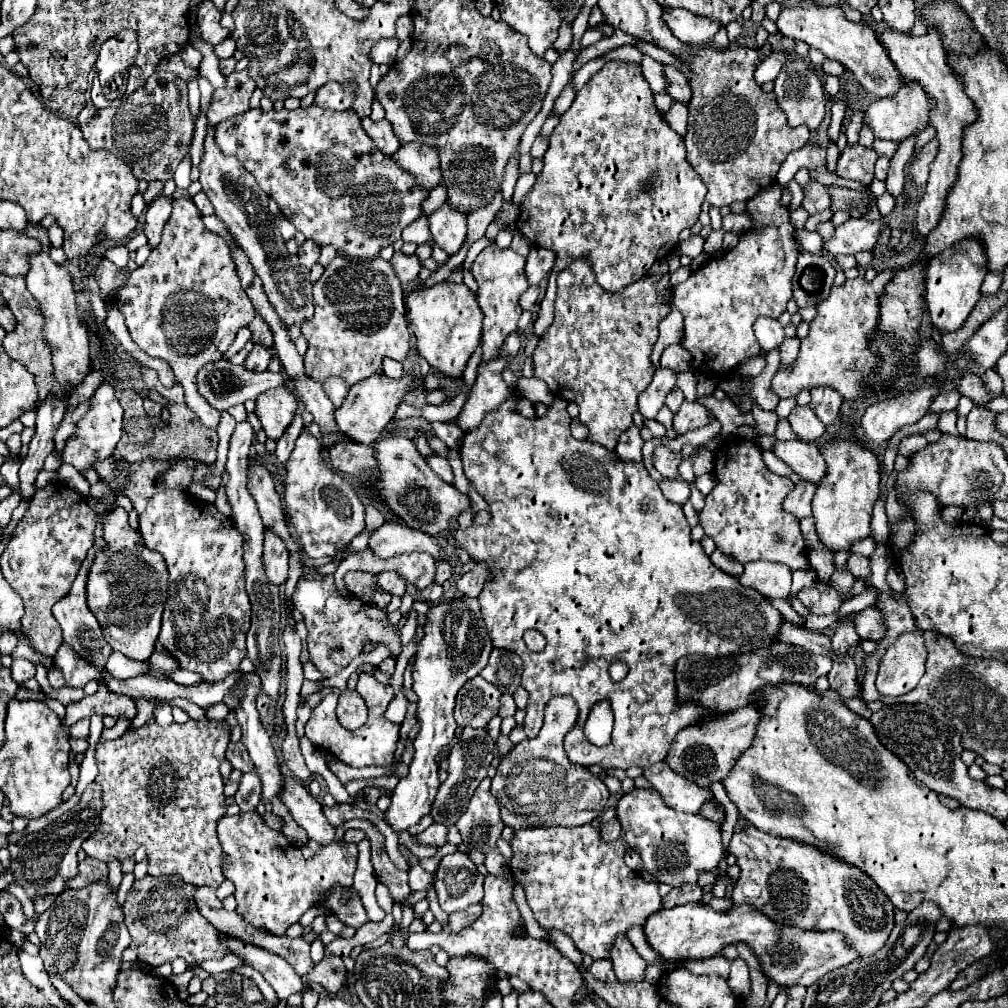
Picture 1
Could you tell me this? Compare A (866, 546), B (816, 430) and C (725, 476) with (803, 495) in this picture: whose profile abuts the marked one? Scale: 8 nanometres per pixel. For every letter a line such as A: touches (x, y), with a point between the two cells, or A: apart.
A: apart
B: apart
C: touches (783, 507)

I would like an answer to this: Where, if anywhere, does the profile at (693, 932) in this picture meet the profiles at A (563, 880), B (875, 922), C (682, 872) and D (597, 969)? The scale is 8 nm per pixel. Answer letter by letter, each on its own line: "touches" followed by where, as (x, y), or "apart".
A: touches (651, 915)
B: touches (800, 928)
C: apart
D: apart

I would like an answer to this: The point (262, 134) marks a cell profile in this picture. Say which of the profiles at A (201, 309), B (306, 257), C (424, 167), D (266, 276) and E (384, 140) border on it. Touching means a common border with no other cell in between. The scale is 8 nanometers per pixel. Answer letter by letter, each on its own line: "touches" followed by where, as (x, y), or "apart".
A: apart
B: touches (315, 242)
C: touches (411, 174)
D: touches (240, 163)
E: touches (372, 140)

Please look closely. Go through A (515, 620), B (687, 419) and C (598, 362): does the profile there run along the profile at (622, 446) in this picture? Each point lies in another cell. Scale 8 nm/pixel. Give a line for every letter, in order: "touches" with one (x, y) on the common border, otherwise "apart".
A: touches (623, 461)
B: apart
C: touches (620, 435)

